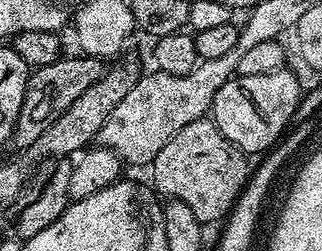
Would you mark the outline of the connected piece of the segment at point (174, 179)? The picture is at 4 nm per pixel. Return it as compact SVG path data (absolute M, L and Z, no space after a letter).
M213 118L197 119L192 121L192 125L184 125L184 129L180 129L180 133L176 133L176 137L172 137L172 141L168 141L168 145L160 149L160 153L156 153L152 164L152 172L154 171L152 187L159 196L167 200L184 201L184 205L188 205L188 209L196 213L196 217L203 225L210 225L214 222L217 224L230 214L231 209L234 208L234 202L238 199L238 194L246 185L248 178L246 162L248 162L247 156L239 147L232 145L232 141L224 137L224 133L220 133Z

